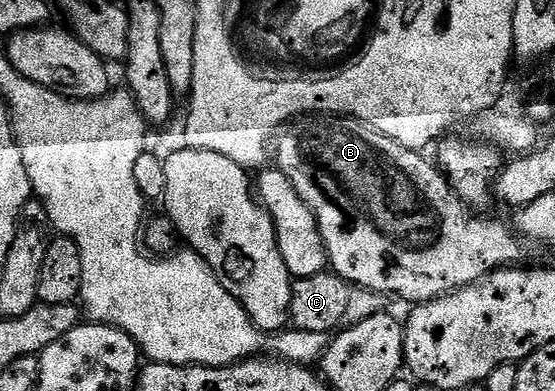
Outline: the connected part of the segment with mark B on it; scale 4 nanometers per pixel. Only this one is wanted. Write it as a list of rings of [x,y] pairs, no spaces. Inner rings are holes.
[[[329,114],[296,117],[294,121],[278,131],[273,142],[274,165],[291,181],[293,188],[297,188],[297,196],[301,196],[301,200],[305,200],[305,204],[309,204],[309,208],[319,225],[321,240],[327,249],[330,269],[352,287],[372,290],[374,294],[384,296],[396,294],[397,297],[411,302],[410,304],[432,302],[434,298],[442,298],[444,294],[452,294],[455,290],[462,290],[465,286],[473,286],[477,282],[484,281],[495,270],[511,268],[522,263],[519,261],[523,258],[524,243],[516,231],[508,223],[507,227],[503,222],[494,222],[491,218],[483,218],[487,216],[473,216],[469,207],[455,195],[455,190],[447,181],[442,169],[434,161],[431,161],[432,163],[426,162],[423,157],[424,155],[420,151],[405,148],[401,144],[397,144],[397,140],[389,140],[389,136],[379,134],[359,118]]]

